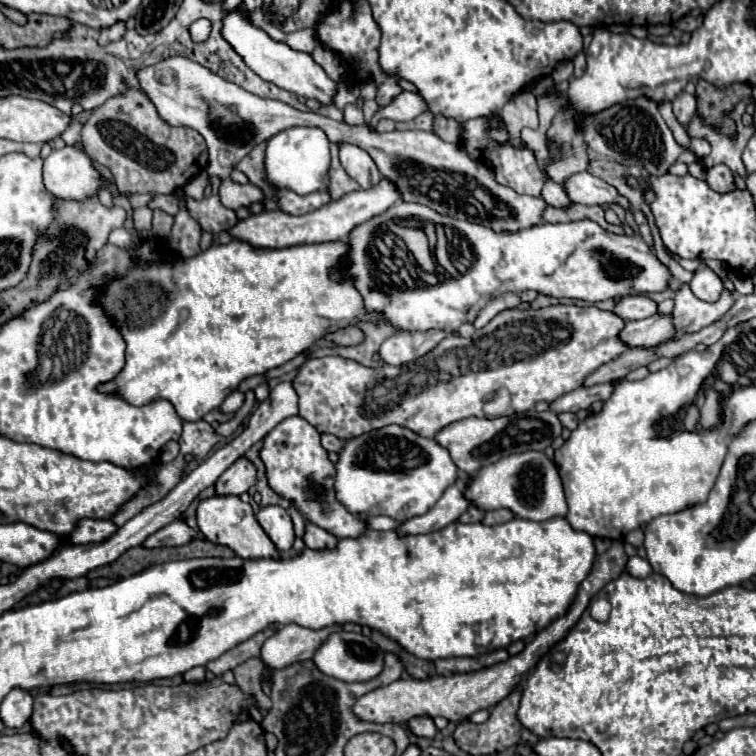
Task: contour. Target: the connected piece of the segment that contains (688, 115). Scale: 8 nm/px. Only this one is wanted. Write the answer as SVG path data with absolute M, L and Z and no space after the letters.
M680 92L672 100L672 110L674 110L674 116L678 118L678 122L682 126L686 126L692 120L692 116L696 114L696 98L688 92Z

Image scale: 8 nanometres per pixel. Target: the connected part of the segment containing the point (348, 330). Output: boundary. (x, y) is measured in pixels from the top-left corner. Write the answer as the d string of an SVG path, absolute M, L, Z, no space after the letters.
M346 326L346 328L340 328L336 332L324 334L324 340L336 342L340 346L354 346L354 344L362 342L362 330L358 326Z

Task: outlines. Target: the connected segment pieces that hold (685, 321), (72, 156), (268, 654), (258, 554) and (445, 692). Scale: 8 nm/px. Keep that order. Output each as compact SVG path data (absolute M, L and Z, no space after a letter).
M682 284L676 292L676 306L672 310L674 314L674 326L678 326L678 334L674 338L680 338L686 332L696 332L718 318L734 304L734 292L732 290L722 290L720 298L716 302L704 302L692 294L688 284Z
M64 146L44 158L44 186L56 198L84 200L100 190L100 172L92 166L88 154Z
M294 624L282 626L262 644L260 660L266 670L282 670L294 662L308 660L310 650L318 646L318 638L322 638L322 634L330 634L330 630L342 630L342 626L322 630L306 630Z
M210 496L206 500L198 502L196 508L196 520L200 532L216 544L224 544L232 548L242 558L278 558L280 552L272 544L272 540L266 536L266 532L260 528L252 506L242 502L238 496Z
M614 542L612 548L608 548L604 554L598 554L588 578L578 586L578 594L576 594L574 602L570 604L568 612L564 616L556 618L548 628L538 632L536 638L524 648L522 654L512 656L510 660L496 664L492 668L478 670L474 674L448 674L448 676L436 674L436 676L430 676L426 680L416 680L416 678L394 680L388 686L380 686L380 688L374 688L374 690L362 694L354 702L354 714L360 720L376 722L376 724L386 724L386 722L406 724L414 716L430 716L430 718L444 716L450 722L462 722L462 720L470 718L470 714L474 714L476 710L492 708L502 698L506 698L506 694L510 694L510 690L520 682L522 674L526 674L530 668L536 666L540 654L544 654L554 642L564 638L564 634L578 622L582 612L588 608L590 600L602 590L602 586L606 586L606 582L610 582L610 578L616 578L618 574L622 574L626 570L626 560L628 558L622 550L622 542Z

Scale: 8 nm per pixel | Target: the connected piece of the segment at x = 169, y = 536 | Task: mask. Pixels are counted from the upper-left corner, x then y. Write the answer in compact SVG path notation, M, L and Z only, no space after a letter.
M174 520L166 524L162 530L154 532L150 538L146 538L146 548L158 548L158 546L184 546L196 538L196 530L190 528L184 520Z

